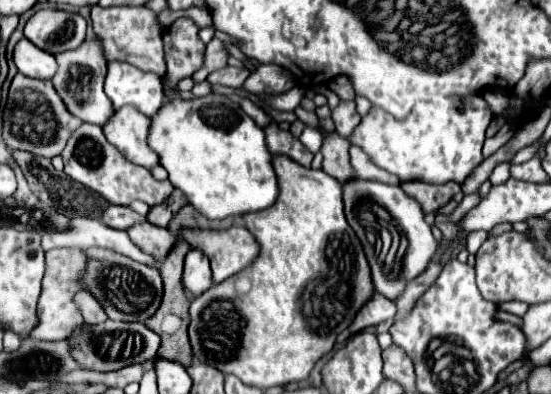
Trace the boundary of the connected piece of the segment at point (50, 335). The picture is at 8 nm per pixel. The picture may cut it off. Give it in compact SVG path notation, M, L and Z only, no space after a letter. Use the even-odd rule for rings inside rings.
M55 248L45 254L45 276L43 276L43 290L41 298L37 304L37 314L39 314L39 326L31 332L31 338L37 340L65 340L71 336L71 332L79 326L83 326L83 316L79 306L73 302L73 296L83 290L83 272L87 270L87 254L85 250L79 248Z

